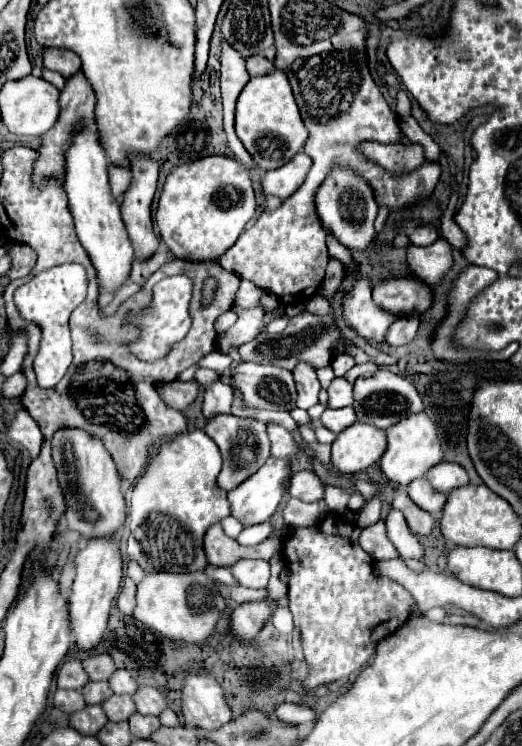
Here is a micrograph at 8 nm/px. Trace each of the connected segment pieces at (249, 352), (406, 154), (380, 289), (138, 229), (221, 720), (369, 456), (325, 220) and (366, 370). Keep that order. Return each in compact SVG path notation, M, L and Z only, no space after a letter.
M304 312L296 318L290 318L284 332L274 334L274 336L270 336L268 332L262 332L254 340L242 344L240 354L242 354L244 362L252 360L252 362L260 362L260 364L280 366L286 370L294 370L296 362L300 362L300 360L310 362L314 368L322 368L332 362L332 356L334 356L332 350L336 344L348 346L348 342L340 338L338 328L334 326L334 318L332 316L312 316L312 314Z
M360 144L360 152L394 174L414 170L424 162L420 144Z
M388 278L374 286L374 302L388 312L416 316L430 306L430 292L414 278Z
M132 154L130 170L132 170L132 182L130 182L130 188L122 196L120 212L122 212L122 220L126 224L130 242L134 246L136 258L146 258L146 256L154 254L156 248L160 246L160 242L152 230L152 218L150 218L150 204L152 204L152 198L156 192L156 182L158 182L158 162L146 154Z
M188 676L182 688L182 714L186 724L218 730L232 720L222 686L208 676Z
M356 422L356 426L348 426L348 430L338 434L334 440L332 464L344 474L356 474L380 462L384 450L386 432L376 426Z
M334 164L332 170L328 172L328 176L324 178L322 186L318 186L314 200L316 200L316 210L318 210L322 224L328 230L332 230L332 234L336 234L336 238L344 246L362 250L372 242L372 238L376 234L374 218L378 212L378 204L374 200L372 186L364 178L360 178L360 174Z
M356 364L344 378L348 380L348 382L356 382L356 378L358 376L365 376L373 374L378 369L377 365L370 368L370 364Z

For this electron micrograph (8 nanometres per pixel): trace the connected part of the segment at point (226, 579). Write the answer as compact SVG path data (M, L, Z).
M208 568L208 572L206 572L212 580L216 580L216 582L220 582L220 584L226 584L226 586L238 586L238 580L232 576L232 572L230 572L230 568Z

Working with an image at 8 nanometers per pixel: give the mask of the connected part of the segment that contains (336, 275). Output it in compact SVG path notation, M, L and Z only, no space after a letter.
M330 258L328 262L328 268L326 268L326 278L320 286L320 294L326 296L326 298L332 298L336 290L342 288L342 272L344 272L344 264L336 258Z

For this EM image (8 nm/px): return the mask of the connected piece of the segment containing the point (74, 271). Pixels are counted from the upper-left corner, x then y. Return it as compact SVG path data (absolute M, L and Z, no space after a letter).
M62 264L52 270L40 272L30 282L20 286L14 294L14 302L20 314L42 328L42 342L33 363L37 384L41 388L52 388L54 384L58 384L72 362L68 318L74 306L80 304L82 298L86 298L86 288L88 288L86 268L82 264Z

